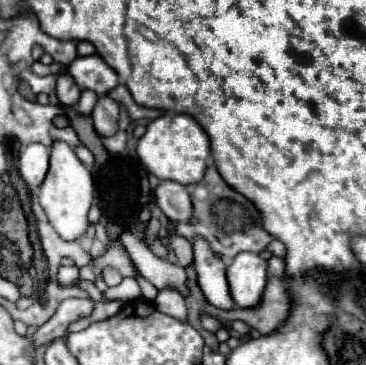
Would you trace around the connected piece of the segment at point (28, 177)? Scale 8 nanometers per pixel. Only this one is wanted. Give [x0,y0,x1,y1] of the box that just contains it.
[19,143,49,189]

